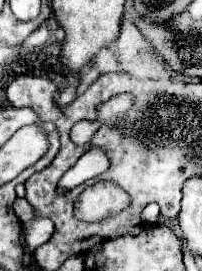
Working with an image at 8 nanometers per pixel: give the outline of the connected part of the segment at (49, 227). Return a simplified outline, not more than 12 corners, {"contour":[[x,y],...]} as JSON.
{"contour":[[49,218],[23,224],[27,251],[45,244],[53,234]]}

